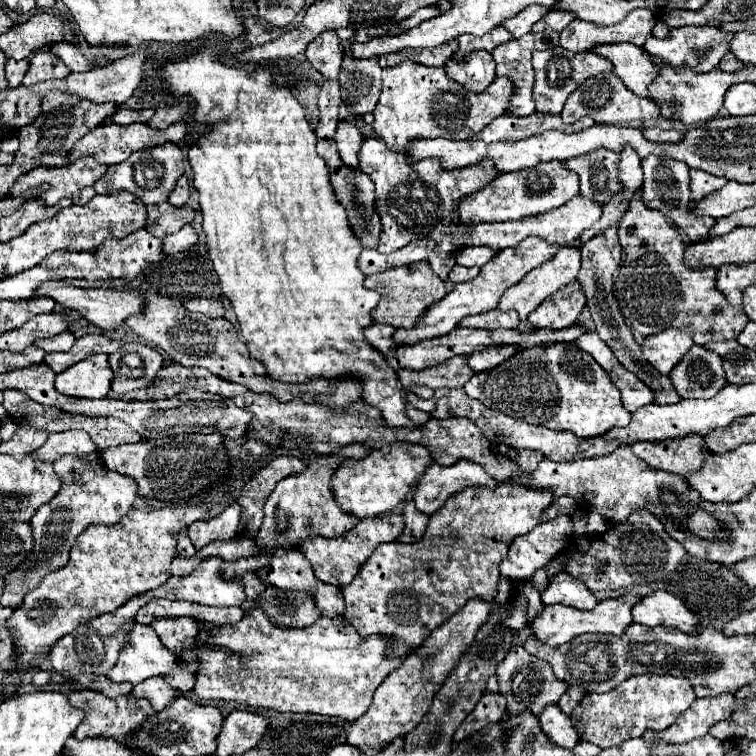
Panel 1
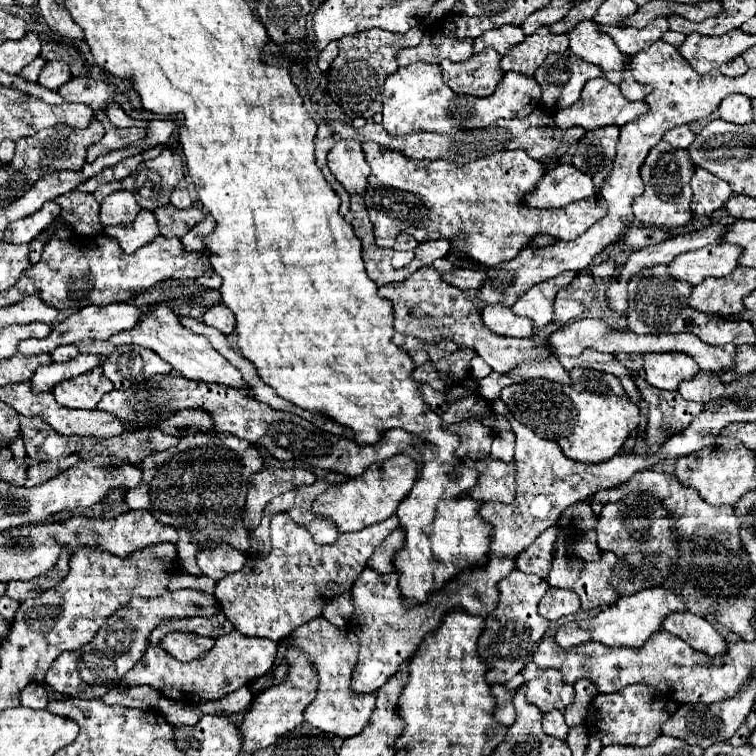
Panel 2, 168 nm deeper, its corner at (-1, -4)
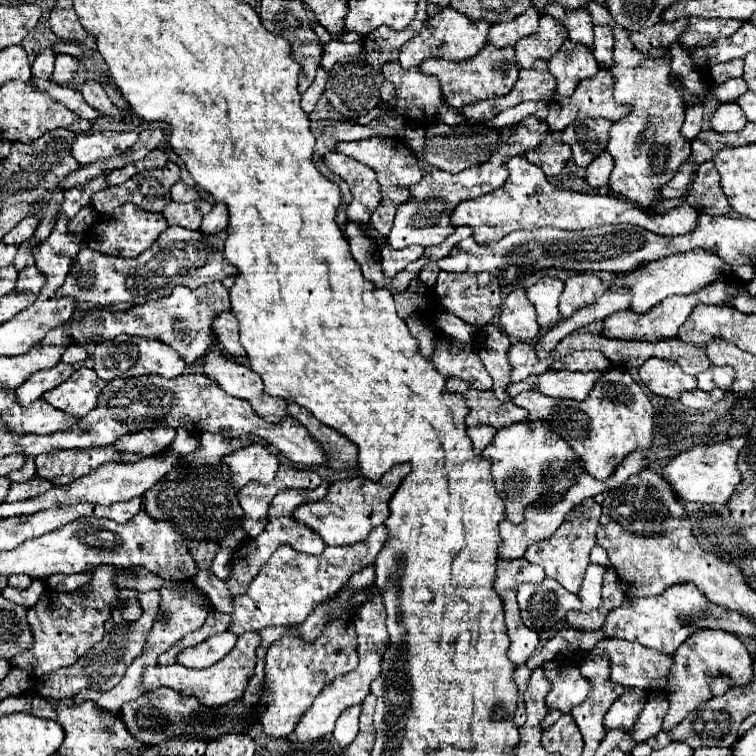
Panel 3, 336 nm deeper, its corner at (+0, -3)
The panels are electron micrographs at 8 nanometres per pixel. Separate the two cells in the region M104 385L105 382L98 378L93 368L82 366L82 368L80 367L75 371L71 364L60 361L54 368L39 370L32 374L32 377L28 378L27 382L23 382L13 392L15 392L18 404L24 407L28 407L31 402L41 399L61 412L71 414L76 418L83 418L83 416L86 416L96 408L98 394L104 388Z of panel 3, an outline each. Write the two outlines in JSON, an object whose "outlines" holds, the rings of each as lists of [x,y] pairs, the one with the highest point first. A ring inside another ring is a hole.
{"outlines":[[[[60,361],[54,368],[39,370],[23,382],[15,392],[16,401],[24,407],[31,405],[31,402],[41,399],[41,396],[48,393],[48,390],[55,389],[56,386],[63,384],[75,372],[73,366],[64,361]]],[[[82,366],[66,382],[43,394],[41,400],[61,412],[83,418],[96,408],[98,394],[104,385],[93,368]]]]}

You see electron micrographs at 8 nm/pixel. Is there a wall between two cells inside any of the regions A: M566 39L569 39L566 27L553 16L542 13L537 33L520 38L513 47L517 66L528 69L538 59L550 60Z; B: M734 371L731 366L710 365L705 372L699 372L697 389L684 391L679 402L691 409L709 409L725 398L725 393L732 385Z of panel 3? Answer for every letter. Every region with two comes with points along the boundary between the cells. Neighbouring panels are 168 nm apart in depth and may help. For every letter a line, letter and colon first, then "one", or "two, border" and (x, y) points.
A: one
B: two, border (697, 389), (707, 391), (720, 387), (725, 392)

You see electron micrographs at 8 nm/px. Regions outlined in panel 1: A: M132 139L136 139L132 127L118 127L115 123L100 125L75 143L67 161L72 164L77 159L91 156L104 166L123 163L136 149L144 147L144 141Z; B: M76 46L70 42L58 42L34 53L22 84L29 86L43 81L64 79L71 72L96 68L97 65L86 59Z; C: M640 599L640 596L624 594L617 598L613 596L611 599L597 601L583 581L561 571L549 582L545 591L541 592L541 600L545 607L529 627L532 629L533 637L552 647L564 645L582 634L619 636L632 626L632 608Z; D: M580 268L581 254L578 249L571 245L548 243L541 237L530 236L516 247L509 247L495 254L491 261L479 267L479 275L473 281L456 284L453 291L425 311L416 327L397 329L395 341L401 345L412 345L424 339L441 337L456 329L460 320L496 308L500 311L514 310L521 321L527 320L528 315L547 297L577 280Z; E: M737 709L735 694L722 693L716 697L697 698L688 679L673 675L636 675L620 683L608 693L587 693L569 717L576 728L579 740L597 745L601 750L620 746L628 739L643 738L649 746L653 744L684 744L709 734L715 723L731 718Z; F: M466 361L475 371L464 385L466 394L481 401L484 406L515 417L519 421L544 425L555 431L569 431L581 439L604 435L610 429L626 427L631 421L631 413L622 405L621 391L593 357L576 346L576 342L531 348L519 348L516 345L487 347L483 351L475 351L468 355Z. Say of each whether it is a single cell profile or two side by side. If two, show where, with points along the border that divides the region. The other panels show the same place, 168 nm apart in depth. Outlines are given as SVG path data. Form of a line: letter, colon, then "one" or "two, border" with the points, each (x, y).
A: one
B: two, border (45, 49), (58, 57), (71, 71)
C: two, border (598, 601), (590, 609), (581, 609), (560, 603), (545, 606)
D: two, border (562, 245), (551, 259), (532, 268), (522, 278), (512, 284), (500, 296), (498, 307)
E: two, border (696, 697), (691, 705), (669, 726), (662, 730), (649, 729), (643, 734), (643, 737)
F: two, border (519, 348), (512, 356), (498, 365), (488, 370), (475, 372)

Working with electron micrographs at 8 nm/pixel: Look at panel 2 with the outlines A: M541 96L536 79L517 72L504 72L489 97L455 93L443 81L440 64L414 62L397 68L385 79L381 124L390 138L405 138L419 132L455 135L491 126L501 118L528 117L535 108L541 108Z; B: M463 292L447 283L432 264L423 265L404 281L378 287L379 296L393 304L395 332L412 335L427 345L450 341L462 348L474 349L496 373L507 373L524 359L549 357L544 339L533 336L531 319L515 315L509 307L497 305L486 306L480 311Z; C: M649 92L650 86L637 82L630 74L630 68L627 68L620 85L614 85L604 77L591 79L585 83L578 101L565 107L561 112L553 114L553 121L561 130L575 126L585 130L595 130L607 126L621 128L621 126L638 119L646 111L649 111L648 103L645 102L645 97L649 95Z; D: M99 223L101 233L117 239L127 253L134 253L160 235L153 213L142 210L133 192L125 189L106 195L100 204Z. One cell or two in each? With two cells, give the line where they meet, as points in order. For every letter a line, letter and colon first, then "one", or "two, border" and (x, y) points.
A: one
B: two, border (480, 311), (482, 323), (498, 334), (516, 337), (532, 336)
C: two, border (619, 85), (620, 91), (630, 100), (644, 100)
D: two, border (142, 210), (129, 226), (125, 228), (121, 226), (112, 227), (104, 232)

